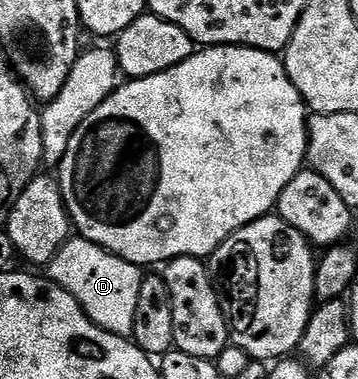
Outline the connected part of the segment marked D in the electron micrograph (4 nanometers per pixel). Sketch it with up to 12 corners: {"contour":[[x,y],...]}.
{"contour":[[76,234],[46,266],[99,328],[131,337],[141,265]]}

